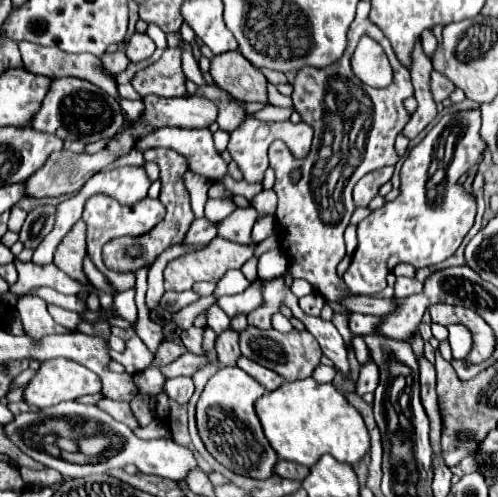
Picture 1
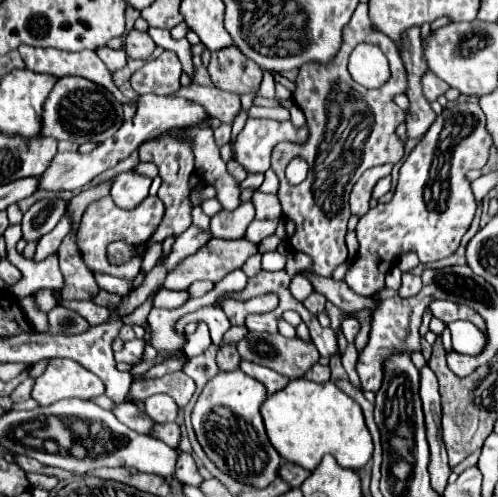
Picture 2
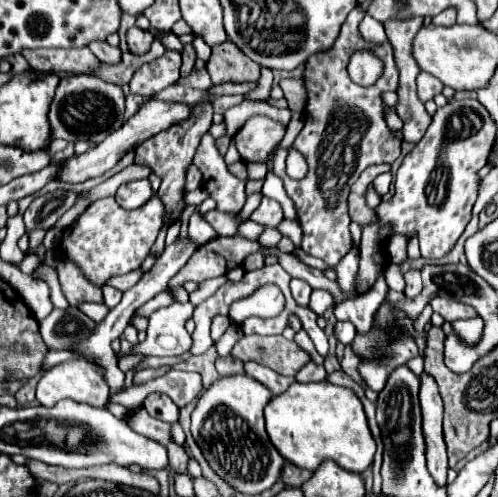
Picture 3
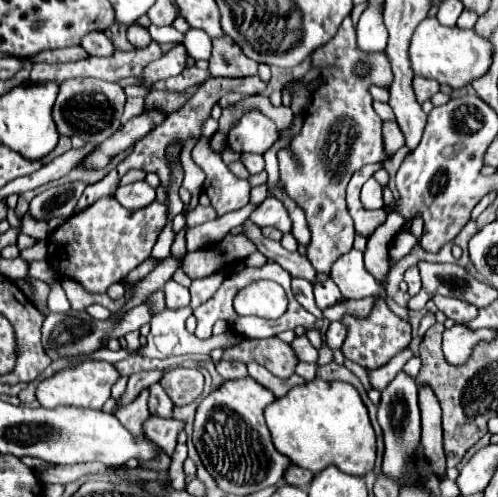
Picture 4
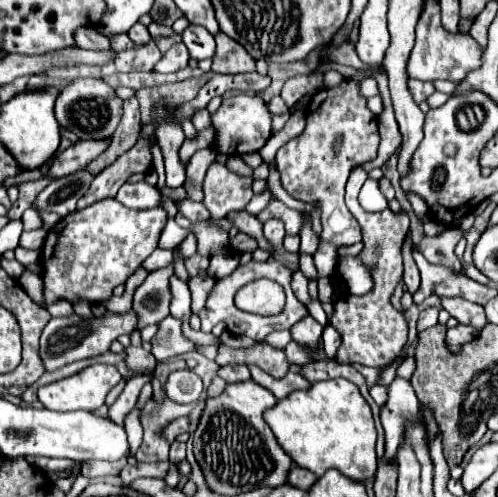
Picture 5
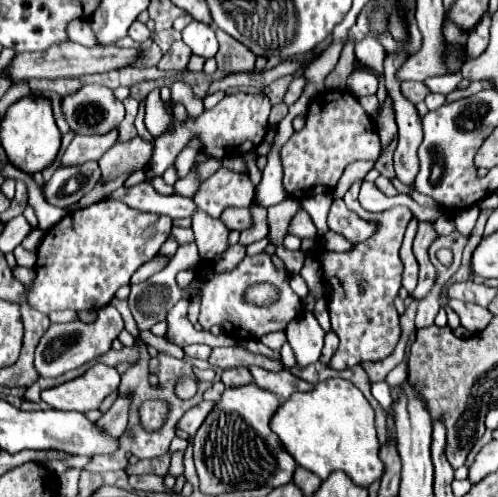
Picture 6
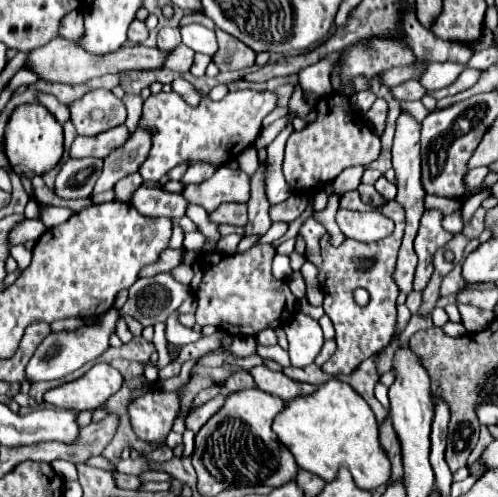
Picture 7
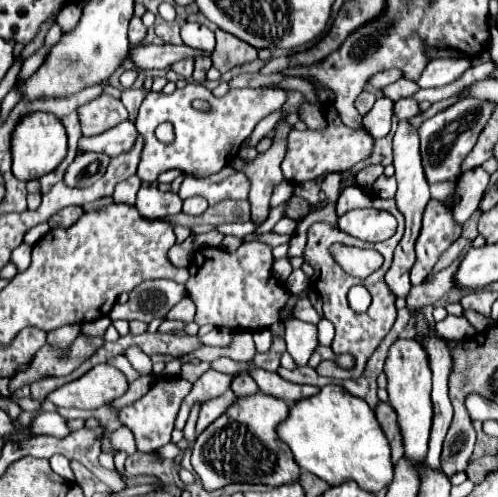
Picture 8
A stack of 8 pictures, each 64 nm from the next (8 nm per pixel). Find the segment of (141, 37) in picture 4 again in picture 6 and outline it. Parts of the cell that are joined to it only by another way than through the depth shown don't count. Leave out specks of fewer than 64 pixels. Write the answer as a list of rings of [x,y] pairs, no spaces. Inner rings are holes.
[[[134,22],[132,26],[130,26],[130,30],[128,30],[128,36],[134,40],[134,42],[146,42],[148,38],[150,38],[150,30],[146,28],[146,24],[142,24],[142,22]]]

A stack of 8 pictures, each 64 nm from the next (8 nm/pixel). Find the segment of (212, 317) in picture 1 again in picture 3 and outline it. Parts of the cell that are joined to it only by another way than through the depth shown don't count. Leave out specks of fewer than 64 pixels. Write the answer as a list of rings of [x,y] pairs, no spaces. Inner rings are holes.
[[[216,316],[216,318],[212,320],[212,340],[218,342],[218,338],[226,332],[228,326],[230,326],[230,320],[228,320],[226,316]]]

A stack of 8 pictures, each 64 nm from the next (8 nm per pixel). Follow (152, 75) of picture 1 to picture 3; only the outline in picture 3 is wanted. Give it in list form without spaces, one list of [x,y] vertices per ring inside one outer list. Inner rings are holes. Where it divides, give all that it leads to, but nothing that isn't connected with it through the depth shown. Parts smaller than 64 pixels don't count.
[[[164,52],[160,58],[144,64],[140,70],[134,72],[130,80],[132,94],[152,98],[160,90],[174,86],[180,78],[180,66],[182,58],[178,52]]]

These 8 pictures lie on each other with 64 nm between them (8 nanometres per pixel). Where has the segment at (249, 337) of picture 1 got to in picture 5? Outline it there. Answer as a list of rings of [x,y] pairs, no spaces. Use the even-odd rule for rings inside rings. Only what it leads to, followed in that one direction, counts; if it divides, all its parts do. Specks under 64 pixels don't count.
[[[256,342],[252,348],[226,348],[220,346],[218,348],[218,356],[216,356],[216,364],[218,366],[226,366],[226,364],[258,364],[264,372],[272,374],[274,378],[282,378],[288,368],[290,362],[286,360],[286,354],[282,348],[274,348],[266,342]]]

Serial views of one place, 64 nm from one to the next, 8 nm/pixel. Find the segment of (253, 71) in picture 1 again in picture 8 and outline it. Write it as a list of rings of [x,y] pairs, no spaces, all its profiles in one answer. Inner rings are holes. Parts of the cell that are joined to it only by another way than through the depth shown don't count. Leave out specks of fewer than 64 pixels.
[[[216,30],[216,48],[210,58],[212,64],[224,74],[234,66],[242,66],[256,60],[258,50],[250,48],[250,44],[244,44],[242,40],[236,40],[236,36],[228,36],[224,30]]]

